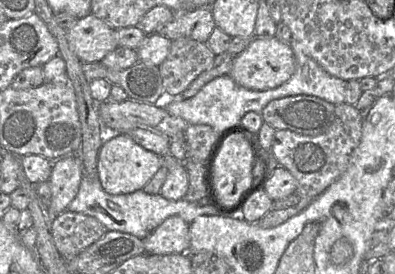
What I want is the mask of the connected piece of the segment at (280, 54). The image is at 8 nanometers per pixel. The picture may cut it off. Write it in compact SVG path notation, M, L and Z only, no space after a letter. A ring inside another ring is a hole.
M253 37L250 44L238 55L234 56L229 76L239 86L250 90L269 90L288 81L294 74L296 63L289 43L271 38Z

